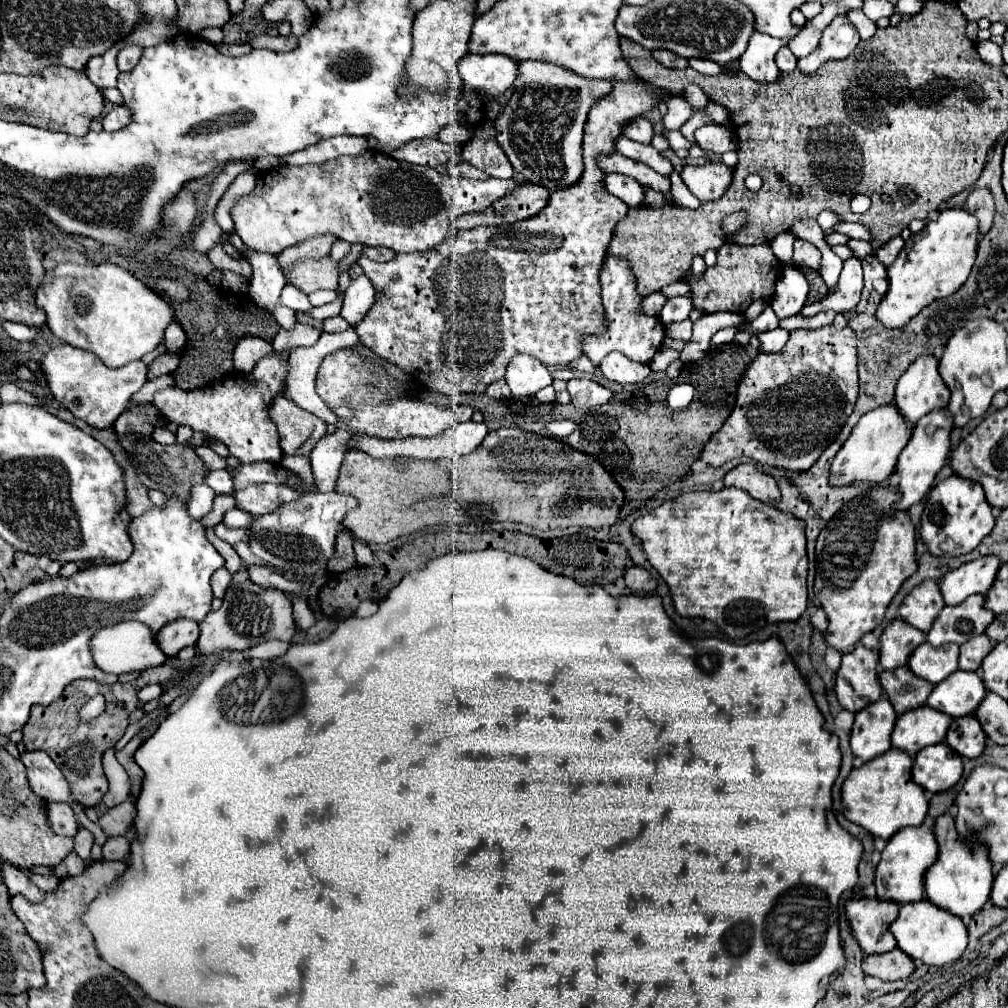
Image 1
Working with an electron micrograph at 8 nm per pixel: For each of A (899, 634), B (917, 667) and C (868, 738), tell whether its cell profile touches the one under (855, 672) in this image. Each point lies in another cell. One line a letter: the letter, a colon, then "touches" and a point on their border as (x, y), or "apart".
A: touches (879, 658)
B: apart
C: touches (869, 703)

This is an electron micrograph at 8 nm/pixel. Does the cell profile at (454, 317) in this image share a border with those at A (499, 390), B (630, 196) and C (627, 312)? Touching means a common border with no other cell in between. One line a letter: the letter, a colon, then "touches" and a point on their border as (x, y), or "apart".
A: touches (491, 382)
B: touches (612, 193)
C: touches (603, 309)

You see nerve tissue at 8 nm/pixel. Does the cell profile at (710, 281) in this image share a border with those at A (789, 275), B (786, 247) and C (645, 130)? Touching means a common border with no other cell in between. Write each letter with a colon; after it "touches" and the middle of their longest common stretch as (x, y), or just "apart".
A: touches (775, 282)
B: touches (775, 255)
C: apart

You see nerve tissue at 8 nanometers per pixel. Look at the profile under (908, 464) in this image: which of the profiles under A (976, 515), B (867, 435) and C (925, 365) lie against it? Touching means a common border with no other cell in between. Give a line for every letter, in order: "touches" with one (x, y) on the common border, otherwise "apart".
A: touches (929, 490)
B: touches (904, 447)
C: touches (927, 413)

